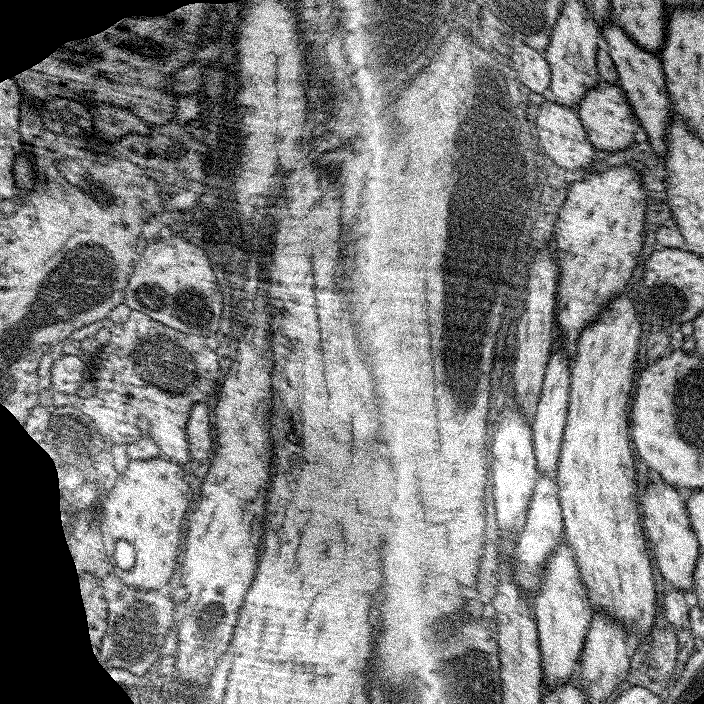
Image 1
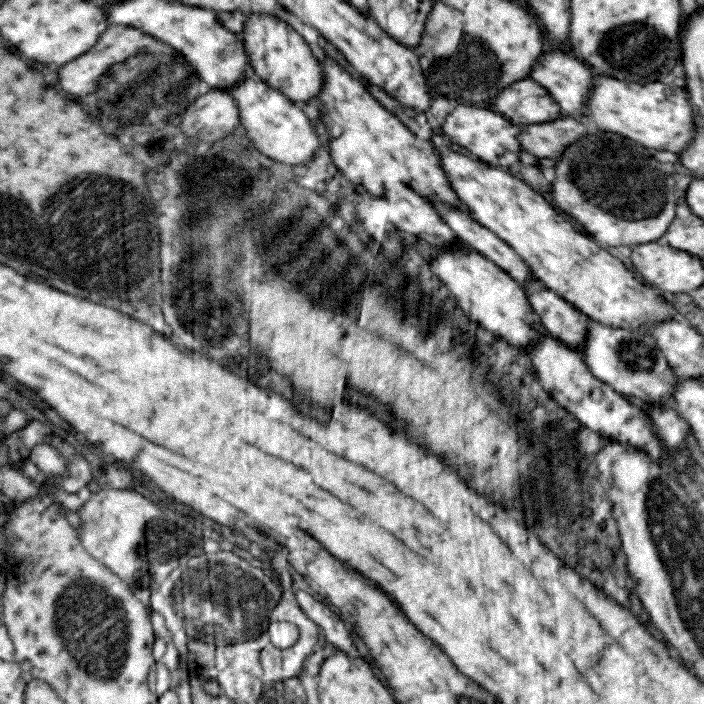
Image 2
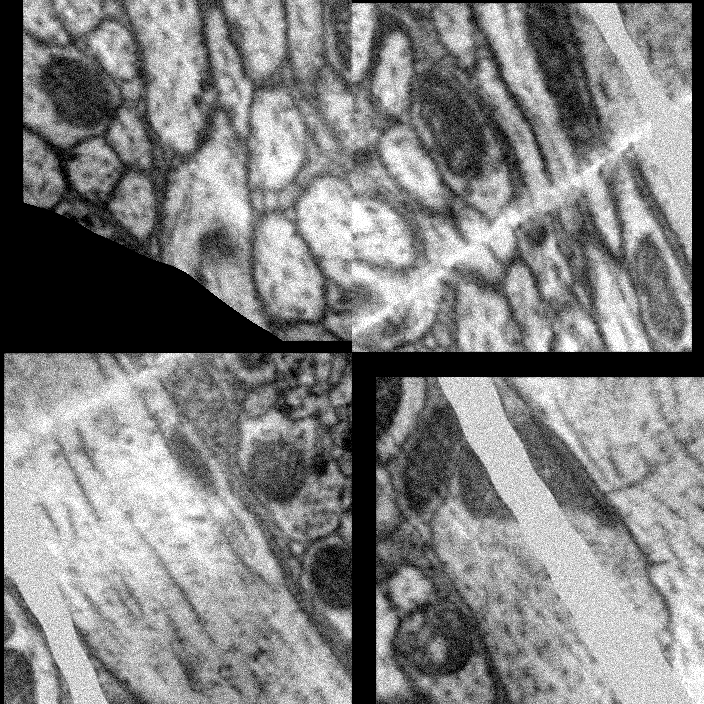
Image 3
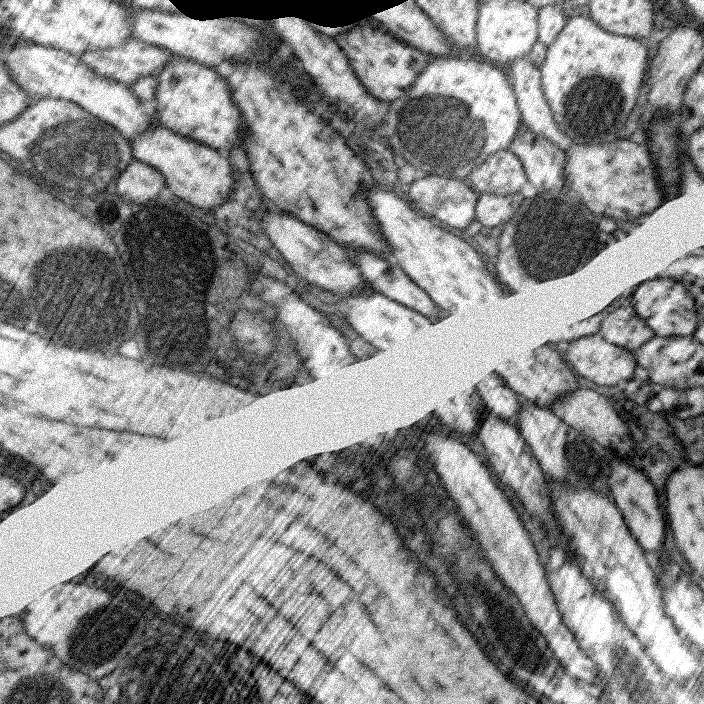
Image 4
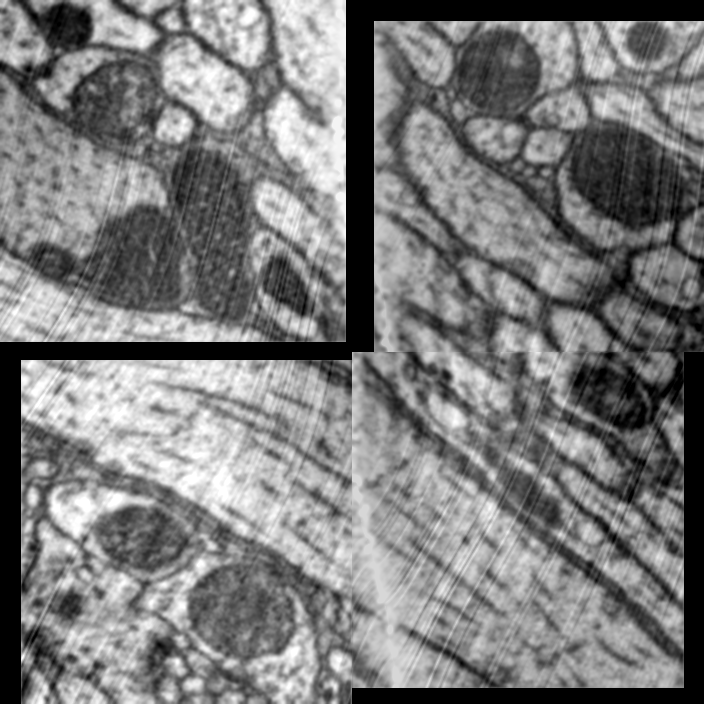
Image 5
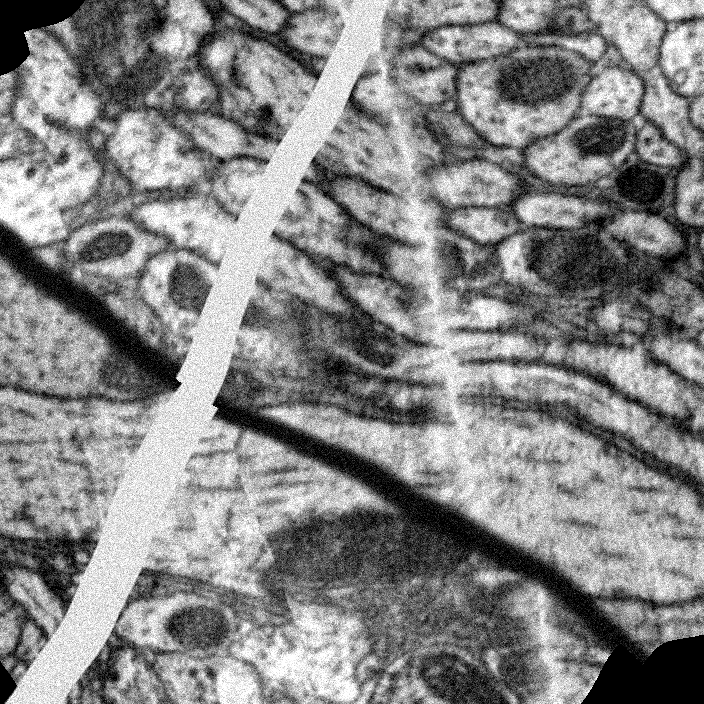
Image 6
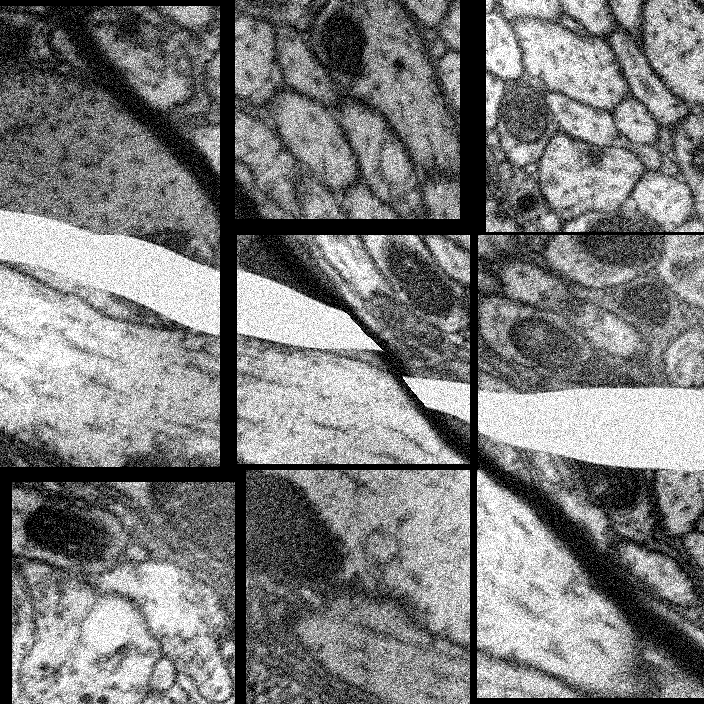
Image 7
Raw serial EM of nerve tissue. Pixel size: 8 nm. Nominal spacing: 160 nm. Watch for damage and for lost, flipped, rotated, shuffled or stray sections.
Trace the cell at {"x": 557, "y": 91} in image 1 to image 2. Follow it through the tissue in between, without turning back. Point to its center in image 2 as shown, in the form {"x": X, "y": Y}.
{"x": 221, "y": 57}

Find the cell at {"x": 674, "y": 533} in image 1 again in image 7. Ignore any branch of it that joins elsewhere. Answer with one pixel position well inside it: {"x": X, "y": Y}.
{"x": 603, "y": 251}

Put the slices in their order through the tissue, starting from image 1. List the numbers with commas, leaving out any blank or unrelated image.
1, 2, 4, 5, 3, 6, 7

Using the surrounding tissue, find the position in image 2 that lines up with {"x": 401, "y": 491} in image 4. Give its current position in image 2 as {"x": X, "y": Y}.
{"x": 413, "y": 383}

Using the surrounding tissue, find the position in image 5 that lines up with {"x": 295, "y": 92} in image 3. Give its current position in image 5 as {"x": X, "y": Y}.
{"x": 295, "y": 171}

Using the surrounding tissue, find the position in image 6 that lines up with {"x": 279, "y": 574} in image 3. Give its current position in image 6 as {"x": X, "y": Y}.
{"x": 257, "y": 590}

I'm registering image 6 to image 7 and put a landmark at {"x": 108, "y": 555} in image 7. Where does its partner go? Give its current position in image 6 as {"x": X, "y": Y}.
{"x": 207, "y": 633}

